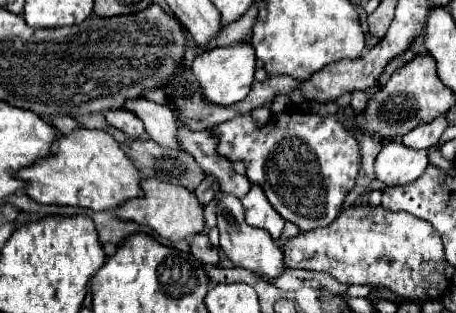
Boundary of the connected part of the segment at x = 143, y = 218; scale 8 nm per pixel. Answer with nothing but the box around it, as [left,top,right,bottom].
[117,178,205,242]

